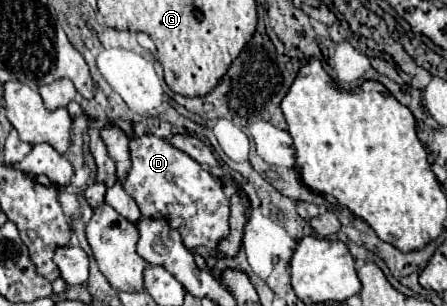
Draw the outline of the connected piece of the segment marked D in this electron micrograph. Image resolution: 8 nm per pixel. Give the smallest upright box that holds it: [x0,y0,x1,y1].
[125,137,229,251]

